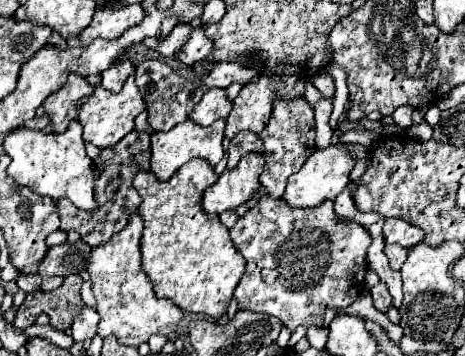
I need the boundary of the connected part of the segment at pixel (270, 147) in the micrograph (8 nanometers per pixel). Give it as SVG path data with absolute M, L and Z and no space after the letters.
M296 96L292 100L284 100L284 98L274 100L272 122L268 122L266 128L258 134L258 138L264 144L264 158L266 158L266 166L260 176L260 184L266 188L268 196L272 196L272 198L284 196L288 178L294 172L298 172L304 166L304 162L308 160L308 156L316 150L314 136L316 136L314 110L302 96Z

